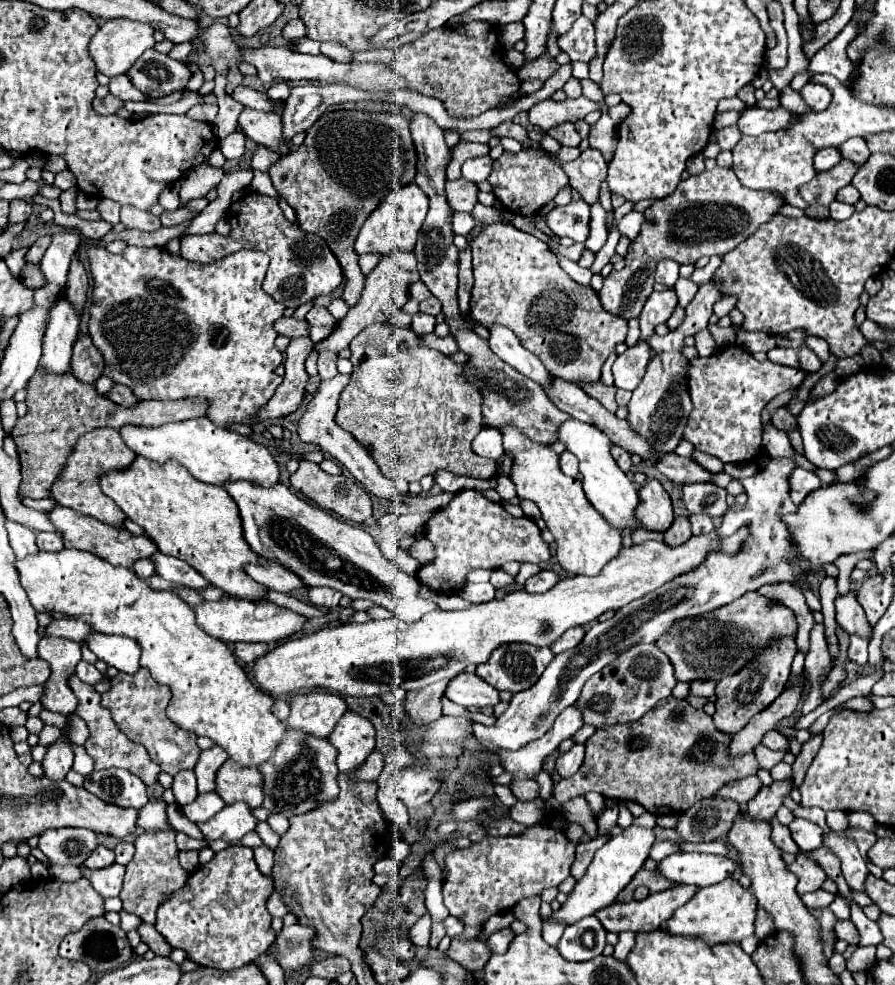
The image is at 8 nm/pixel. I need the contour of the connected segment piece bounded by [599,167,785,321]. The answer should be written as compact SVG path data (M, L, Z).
M715 167L679 183L673 195L655 201L645 209L645 221L639 237L629 245L625 267L605 277L599 299L603 309L623 319L639 317L647 297L651 295L653 271L661 259L673 259L679 265L693 265L699 257L725 255L755 233L763 223L783 207L783 199L773 191L753 191L739 183L731 169Z

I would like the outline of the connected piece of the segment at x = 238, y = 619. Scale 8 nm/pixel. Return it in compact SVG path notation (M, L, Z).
M225 599L225 601L217 601L217 603L209 603L205 601L199 607L193 607L195 615L197 615L197 623L201 629L205 629L207 635L217 637L225 643L279 643L283 639L287 639L293 633L303 631L307 617L279 607L275 603L269 601L243 601L243 599Z

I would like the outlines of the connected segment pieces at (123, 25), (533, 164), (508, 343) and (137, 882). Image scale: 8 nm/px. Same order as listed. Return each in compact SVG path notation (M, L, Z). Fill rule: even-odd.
M113 19L99 27L99 31L95 33L95 37L89 43L89 53L91 53L97 69L103 75L117 77L117 75L127 73L127 69L139 59L139 55L153 45L155 45L153 27L139 23L139 21L131 21L131 19Z
M521 149L519 153L503 151L501 159L493 161L489 183L493 187L497 201L503 205L505 211L531 217L541 207L545 207L563 187L569 185L569 177L551 155L537 149Z
M493 325L489 331L491 331L489 347L497 357L501 357L511 367L519 369L525 377L529 377L537 385L541 385L541 387L551 385L551 379L553 379L551 373L543 367L543 363L531 351L527 351L519 343L519 339L507 327L495 327Z
M145 831L135 839L135 855L127 865L121 901L127 913L139 915L145 923L155 923L155 911L165 895L173 889L181 889L189 877L189 873L179 865L179 849L175 845L175 831Z

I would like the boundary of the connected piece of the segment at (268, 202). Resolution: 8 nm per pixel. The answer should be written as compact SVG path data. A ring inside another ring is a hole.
M249 193L243 199L231 203L227 211L227 221L231 225L229 235L187 235L181 239L181 257L187 261L217 261L231 251L239 249L259 249L271 257L271 267L265 275L263 291L269 293L275 301L285 303L291 309L307 303L307 299L315 299L319 295L329 295L337 285L343 283L341 267L325 245L325 241L313 233L301 231L295 223L283 217L283 211L277 199Z

